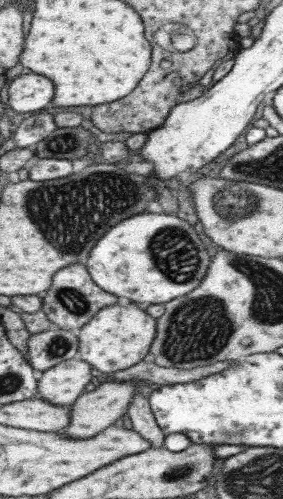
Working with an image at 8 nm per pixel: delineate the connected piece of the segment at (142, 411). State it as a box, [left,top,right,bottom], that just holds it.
[126,391,165,448]

